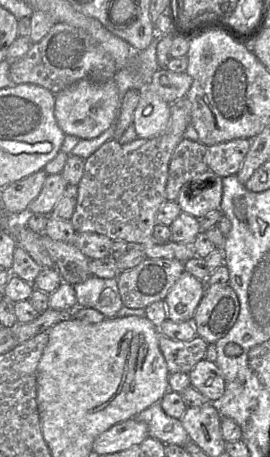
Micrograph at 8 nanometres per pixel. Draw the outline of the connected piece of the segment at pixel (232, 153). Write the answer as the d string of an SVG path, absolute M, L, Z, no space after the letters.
M233 139L207 147L206 161L208 167L221 178L236 175L248 153L251 140Z

